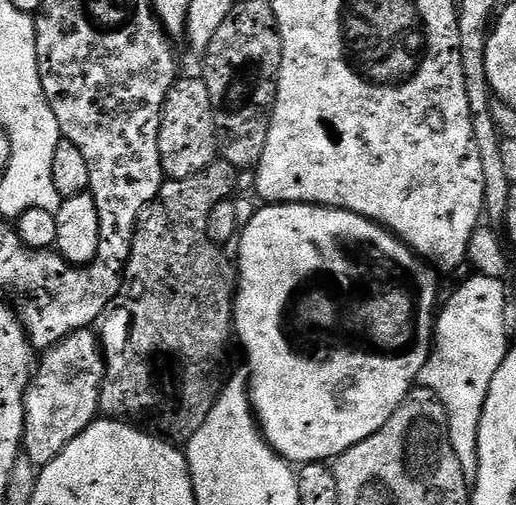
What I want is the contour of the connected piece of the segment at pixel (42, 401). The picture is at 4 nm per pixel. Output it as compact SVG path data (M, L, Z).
M93 328L81 329L65 337L54 348L45 350L37 362L34 376L30 378L24 403L26 426L22 432L22 449L36 467L52 463L52 459L56 459L56 455L60 455L60 451L64 451L64 447L68 447L68 443L72 443L72 439L76 439L76 435L83 433L99 416L98 400L102 378L106 375L106 358L99 334L94 332Z

